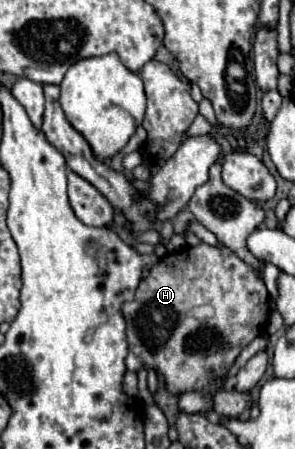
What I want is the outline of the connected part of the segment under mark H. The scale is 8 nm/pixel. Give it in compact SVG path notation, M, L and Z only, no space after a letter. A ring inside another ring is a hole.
M198 243L194 247L186 247L184 251L168 253L166 257L158 259L158 263L150 269L150 275L140 281L134 299L122 305L128 339L126 367L130 371L138 371L140 367L156 369L164 375L168 391L176 395L192 389L218 391L220 383L216 381L216 377L226 373L226 355L230 369L238 353L262 331L266 331L266 323L270 317L270 297L260 277L262 269L264 263L258 271L252 265L244 263L228 247L214 247L208 243Z

